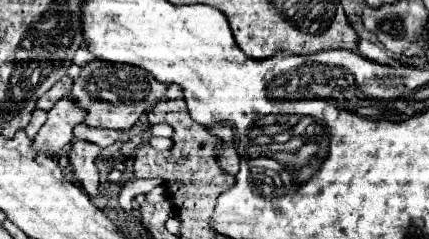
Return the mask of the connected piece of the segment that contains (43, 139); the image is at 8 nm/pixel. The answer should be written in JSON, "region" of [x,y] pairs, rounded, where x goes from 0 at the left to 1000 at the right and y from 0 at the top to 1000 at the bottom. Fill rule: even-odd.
{"region":[[[142,410],[124,444],[124,460],[114,460],[110,510],[77,577],[77,628],[133,661],[138,636],[170,594],[170,536],[189,519],[193,494],[198,477],[179,460],[175,427],[161,427],[161,410]]]}

